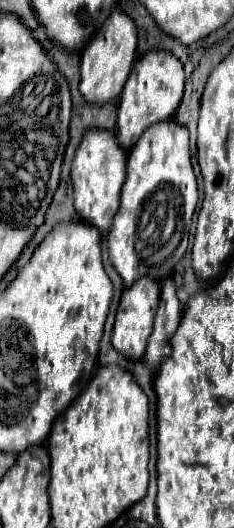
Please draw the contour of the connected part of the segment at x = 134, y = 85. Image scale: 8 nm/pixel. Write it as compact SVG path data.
M150 51L146 53L146 57L138 59L126 81L126 89L118 99L118 119L116 119L118 145L130 151L150 125L174 119L182 95L184 95L184 69L178 57L174 57L172 53Z

